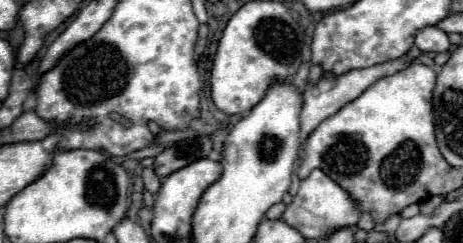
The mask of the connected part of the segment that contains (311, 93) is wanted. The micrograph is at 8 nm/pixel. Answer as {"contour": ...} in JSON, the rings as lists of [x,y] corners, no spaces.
{"contour":[[[401,56],[397,60],[385,62],[385,64],[377,64],[371,68],[363,68],[363,70],[349,70],[341,76],[335,78],[321,78],[317,84],[309,84],[303,92],[303,108],[301,108],[301,142],[307,140],[309,132],[313,132],[323,120],[327,120],[329,116],[337,114],[345,104],[349,104],[351,100],[355,100],[357,96],[361,96],[371,84],[375,84],[379,78],[387,76],[387,74],[395,74],[401,68],[407,66],[407,56]]]}

